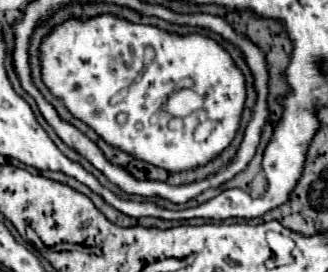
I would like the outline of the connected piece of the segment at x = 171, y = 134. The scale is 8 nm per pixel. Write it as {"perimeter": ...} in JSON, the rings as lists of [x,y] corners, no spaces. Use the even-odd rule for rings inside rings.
{"perimeter":[[[97,16],[87,22],[69,20],[45,38],[41,46],[41,66],[45,84],[55,96],[65,102],[73,116],[89,124],[111,146],[125,150],[139,160],[165,168],[167,172],[183,172],[207,164],[209,160],[219,156],[223,148],[229,146],[239,128],[239,118],[245,102],[245,78],[235,68],[231,56],[217,42],[199,34],[175,36],[153,26],[129,24],[115,16]],[[145,48],[153,48],[155,52],[153,60],[149,62],[143,62]],[[183,78],[191,78],[193,88],[205,98],[203,120],[215,122],[211,136],[203,142],[193,140],[193,130],[171,130],[167,126],[169,118],[159,118],[159,112],[165,108],[167,98],[171,96],[171,92],[175,92],[175,84]]]}

